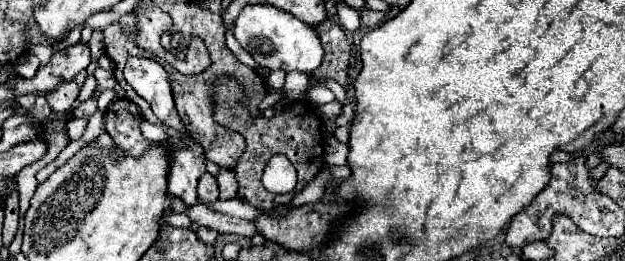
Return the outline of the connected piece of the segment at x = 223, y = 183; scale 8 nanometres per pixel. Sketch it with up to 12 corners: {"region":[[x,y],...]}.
{"region":[[222,168],[216,180],[220,198],[236,196],[238,182],[232,168]]}

